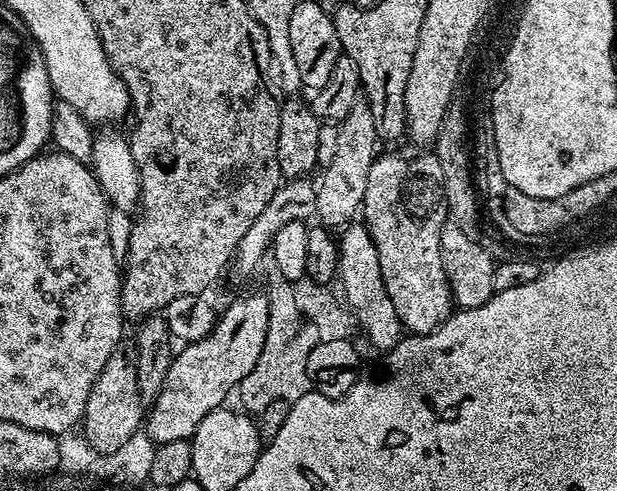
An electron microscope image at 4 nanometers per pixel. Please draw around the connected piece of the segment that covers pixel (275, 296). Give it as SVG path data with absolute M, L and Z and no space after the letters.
M272 261L263 263L261 273L267 279L265 292L270 311L269 327L266 328L264 345L257 363L235 387L235 395L238 395L242 404L240 406L251 415L257 415L271 403L286 401L291 404L312 392L307 363L309 353L319 342L318 330L308 321L304 321L297 309L293 294L294 282L287 280Z

